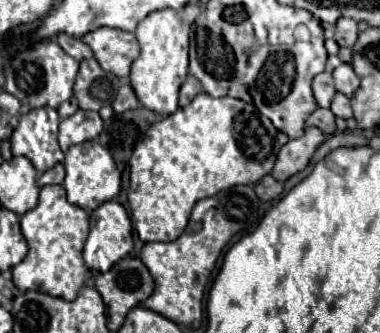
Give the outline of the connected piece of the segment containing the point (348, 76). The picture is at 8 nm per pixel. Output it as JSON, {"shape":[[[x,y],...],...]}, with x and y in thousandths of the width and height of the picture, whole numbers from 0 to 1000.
{"shape":[[[897,186],[882,210],[876,210],[876,234],[882,234],[882,264],[892,276],[903,276],[908,288],[924,288],[939,264],[945,264],[945,234],[939,222],[929,216],[924,192],[913,186]]]}

